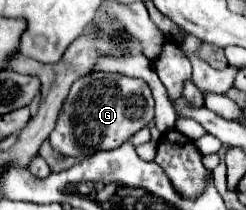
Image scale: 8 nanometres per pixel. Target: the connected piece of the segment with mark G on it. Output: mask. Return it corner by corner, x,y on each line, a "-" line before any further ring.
92,72
72,84
56,128
50,134
50,144
62,156
90,156
98,150
118,148
152,118
154,98
144,80
122,74

